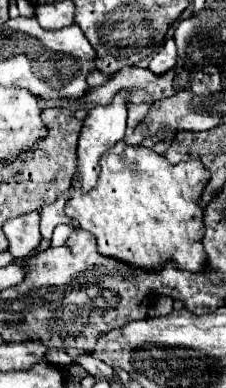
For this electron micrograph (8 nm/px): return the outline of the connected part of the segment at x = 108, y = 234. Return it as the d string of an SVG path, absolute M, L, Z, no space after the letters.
M123 141L117 143L101 157L101 173L97 185L83 193L79 183L73 185L73 197L65 205L65 215L79 221L79 227L89 231L97 239L99 253L105 257L113 257L127 265L161 271L167 263L175 263L183 271L203 273L207 271L207 253L201 245L203 239L203 207L199 205L205 183L209 181L209 173L201 161L183 161L171 165L163 159L163 155L135 145L129 147Z

